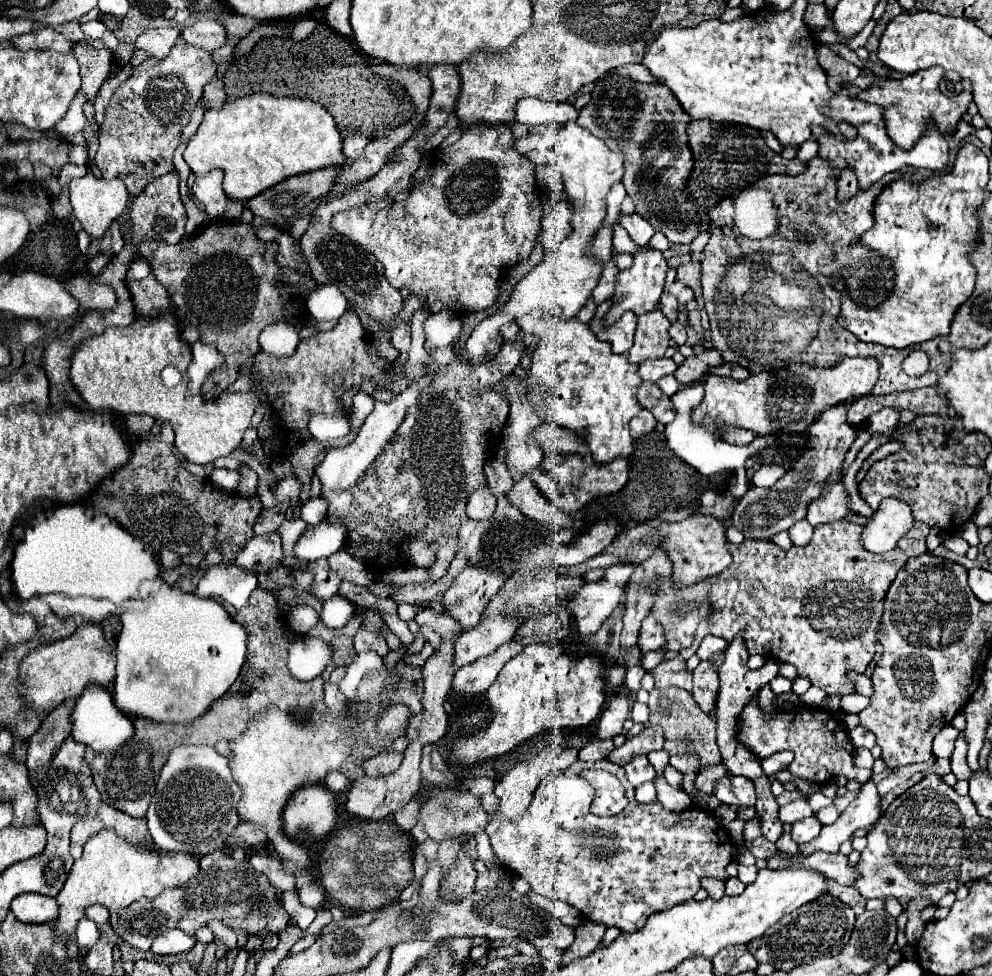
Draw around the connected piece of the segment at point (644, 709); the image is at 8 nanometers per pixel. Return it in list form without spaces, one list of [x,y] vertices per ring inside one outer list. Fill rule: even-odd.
[[[634,703],[632,705],[632,715],[630,715],[632,719],[634,719],[634,723],[646,723],[648,721],[648,705],[646,703]]]

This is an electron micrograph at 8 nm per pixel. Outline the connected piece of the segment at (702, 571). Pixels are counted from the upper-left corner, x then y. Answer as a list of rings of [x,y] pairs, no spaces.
[[[692,515],[678,523],[668,523],[660,527],[662,547],[668,551],[674,563],[674,583],[676,585],[692,585],[710,575],[724,571],[732,563],[732,555],[728,551],[726,523],[712,515]]]

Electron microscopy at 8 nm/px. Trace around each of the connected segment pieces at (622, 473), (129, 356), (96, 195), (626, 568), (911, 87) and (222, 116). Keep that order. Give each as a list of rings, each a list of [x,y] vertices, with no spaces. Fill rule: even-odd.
[[[576,433],[576,443],[578,443],[576,453],[544,455],[544,461],[528,475],[534,481],[534,485],[540,489],[540,493],[566,515],[572,515],[576,509],[584,507],[588,501],[592,501],[598,495],[610,495],[620,491],[628,481],[628,461],[624,457],[616,457],[610,463],[596,463],[592,453],[588,451],[586,437],[580,437]]]
[[[172,313],[158,315],[156,319],[138,315],[132,325],[124,329],[108,327],[102,335],[82,341],[72,353],[70,381],[94,411],[112,409],[122,415],[150,415],[170,423],[176,433],[176,449],[184,459],[206,465],[240,447],[256,407],[250,393],[224,391],[216,401],[188,401],[184,383],[172,389],[166,387],[160,371],[168,365],[186,371],[190,359],[190,345],[180,337],[180,327]]]
[[[92,173],[80,177],[80,179],[72,179],[70,183],[70,203],[72,203],[72,211],[76,215],[76,219],[82,223],[84,231],[90,235],[90,237],[102,237],[104,231],[110,227],[112,221],[116,221],[126,205],[128,205],[128,189],[124,185],[124,181],[120,179],[112,179],[112,181],[106,181],[102,177],[96,177]]]
[[[616,563],[606,569],[598,581],[584,581],[574,597],[568,599],[566,611],[576,619],[582,635],[594,633],[620,601],[622,587],[634,573],[636,563]]]
[[[932,67],[926,71],[918,71],[914,75],[908,75],[904,79],[884,79],[878,81],[874,85],[870,85],[866,91],[860,93],[860,99],[868,101],[868,103],[876,103],[882,105],[884,111],[884,119],[886,119],[886,129],[888,135],[892,137],[892,141],[896,141],[896,145],[900,145],[902,149],[910,149],[922,135],[926,121],[932,117],[938,125],[940,131],[950,131],[956,129],[956,123],[960,121],[962,113],[966,111],[968,103],[972,101],[972,89],[970,89],[970,81],[962,81],[962,93],[946,97],[940,91],[940,83],[944,81],[944,69],[940,67]],[[904,113],[908,119],[904,119]]]
[[[254,93],[226,101],[220,109],[208,109],[198,131],[188,141],[184,161],[194,175],[222,169],[226,195],[250,201],[278,181],[322,167],[344,165],[346,157],[342,155],[342,137],[334,119],[322,105],[312,99]]]

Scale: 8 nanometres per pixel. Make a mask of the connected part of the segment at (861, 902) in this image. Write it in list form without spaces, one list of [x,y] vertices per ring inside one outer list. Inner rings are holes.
[[[840,887],[840,895],[838,895],[844,903],[848,903],[856,915],[862,915],[866,911],[866,899],[854,889],[854,887]]]

